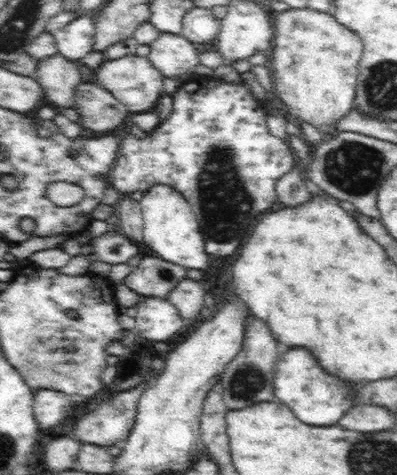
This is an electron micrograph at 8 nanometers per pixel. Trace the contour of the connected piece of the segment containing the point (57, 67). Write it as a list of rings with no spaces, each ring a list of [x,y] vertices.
[[[59,52],[47,57],[37,62],[37,70],[32,77],[39,81],[49,104],[74,104],[74,92],[78,86],[78,72],[74,72],[76,62],[65,59]]]

